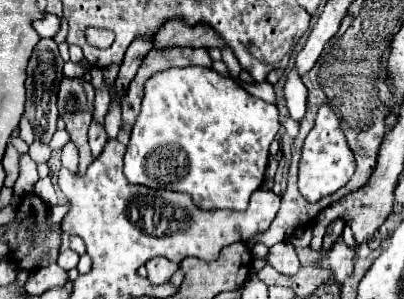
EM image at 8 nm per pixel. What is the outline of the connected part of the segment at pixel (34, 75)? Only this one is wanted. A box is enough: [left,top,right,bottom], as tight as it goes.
[24,38,64,162]

